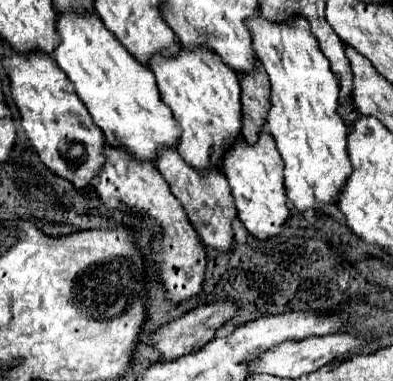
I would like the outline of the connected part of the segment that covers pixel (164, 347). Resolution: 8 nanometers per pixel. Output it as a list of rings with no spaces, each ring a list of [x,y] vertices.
[[[221,300],[215,304],[207,304],[207,306],[199,306],[191,312],[187,312],[185,316],[157,328],[151,334],[151,346],[155,352],[159,352],[163,356],[163,360],[177,360],[179,356],[185,356],[197,348],[201,348],[201,344],[207,344],[213,338],[213,332],[225,324],[225,320],[233,318],[237,314],[237,306],[229,300]]]

